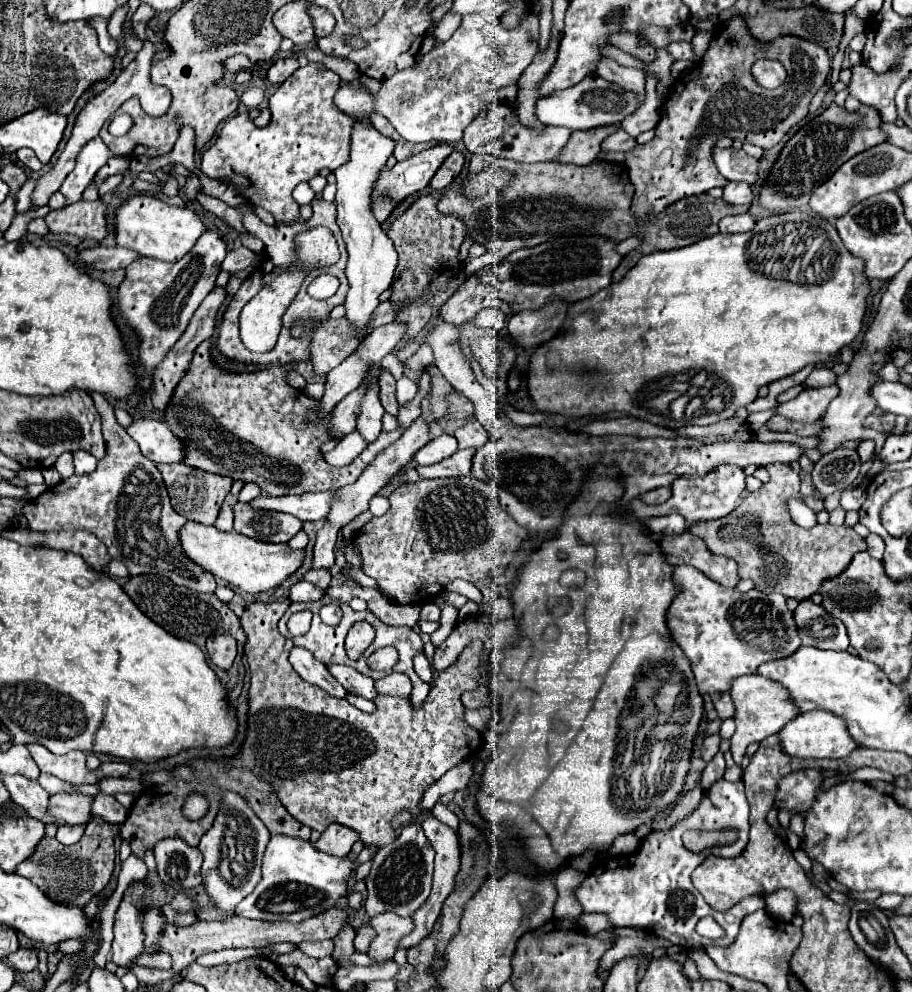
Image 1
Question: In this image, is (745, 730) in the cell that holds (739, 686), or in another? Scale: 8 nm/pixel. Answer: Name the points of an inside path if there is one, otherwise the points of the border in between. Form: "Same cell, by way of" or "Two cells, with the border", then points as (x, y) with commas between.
Same cell, by way of (741, 708)

